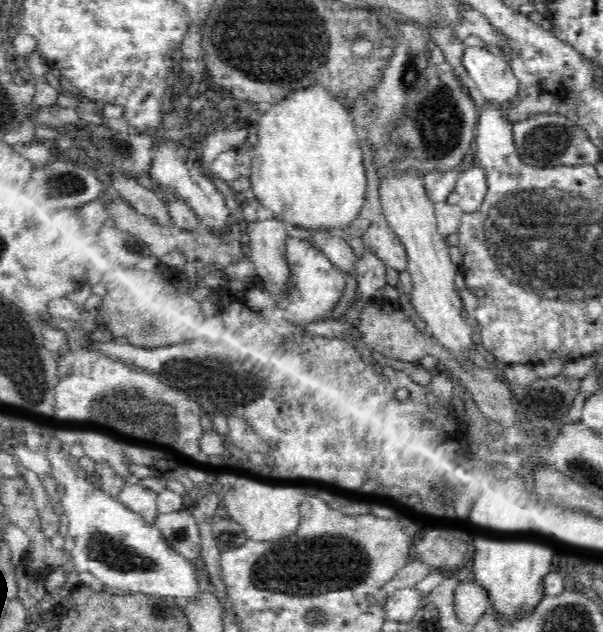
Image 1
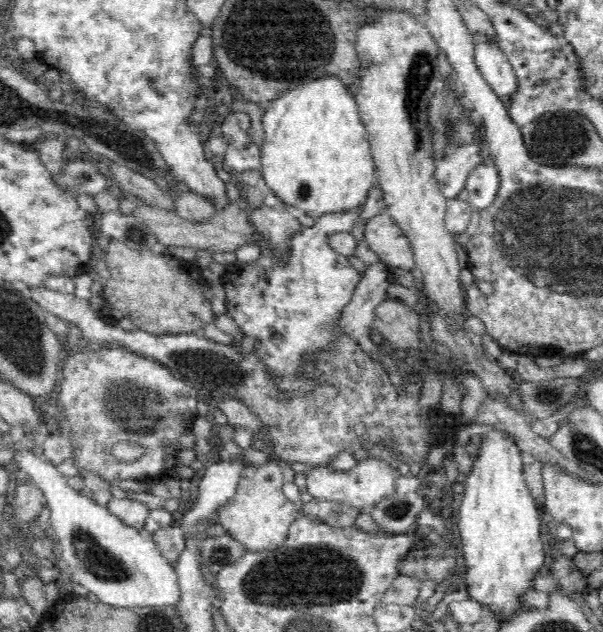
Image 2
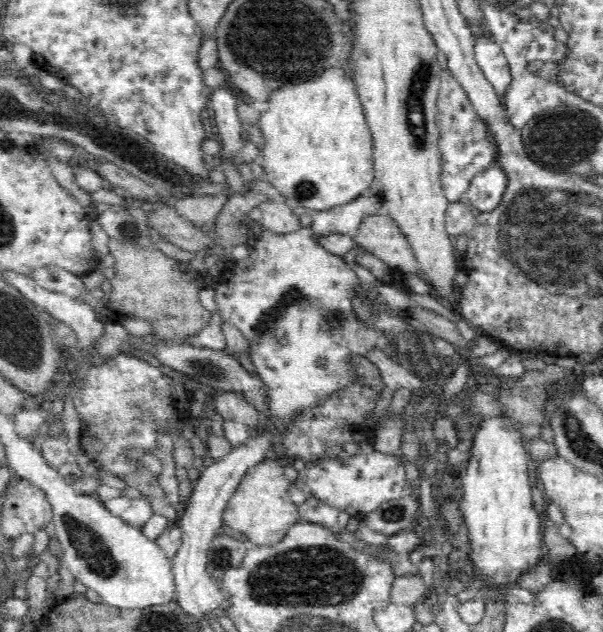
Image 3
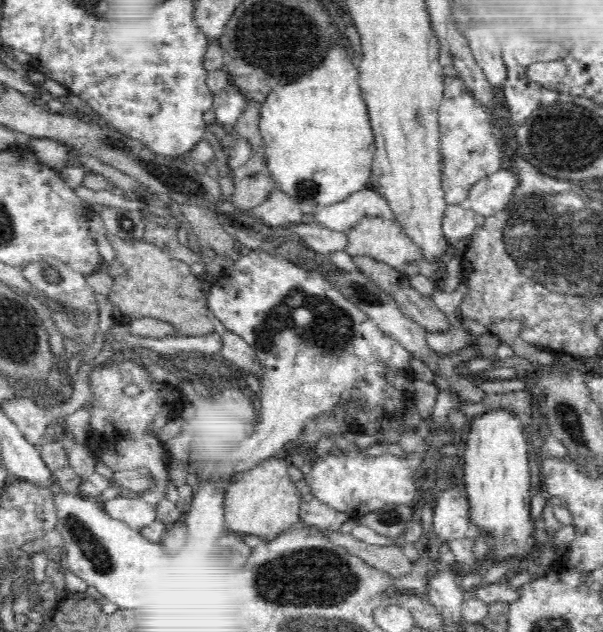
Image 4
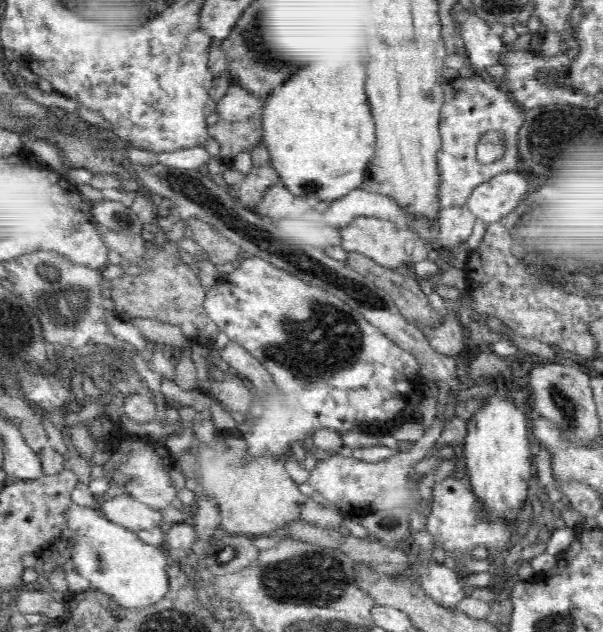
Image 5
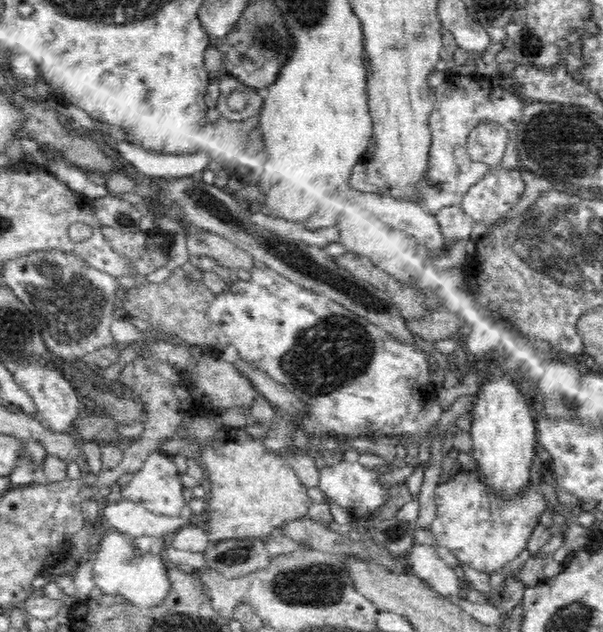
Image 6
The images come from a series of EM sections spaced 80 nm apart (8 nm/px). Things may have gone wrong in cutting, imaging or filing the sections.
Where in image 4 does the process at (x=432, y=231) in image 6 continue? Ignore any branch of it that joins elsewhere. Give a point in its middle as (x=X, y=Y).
(x=343, y=217)

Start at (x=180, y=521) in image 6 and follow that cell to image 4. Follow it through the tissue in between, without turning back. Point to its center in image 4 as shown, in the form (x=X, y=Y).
(x=139, y=514)

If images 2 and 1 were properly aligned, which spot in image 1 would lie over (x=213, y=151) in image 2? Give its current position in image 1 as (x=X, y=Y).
(x=205, y=157)

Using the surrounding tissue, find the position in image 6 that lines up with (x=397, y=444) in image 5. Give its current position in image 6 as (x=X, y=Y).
(x=403, y=448)

